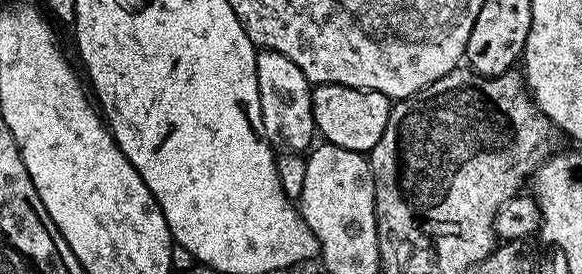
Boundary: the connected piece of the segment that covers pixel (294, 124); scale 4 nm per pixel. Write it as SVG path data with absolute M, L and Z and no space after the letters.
M262 49L257 55L257 83L266 139L274 147L285 152L308 151L315 142L315 127L311 112L313 91L309 78L303 76L299 64L295 64L295 60L287 60L287 56L279 52Z

